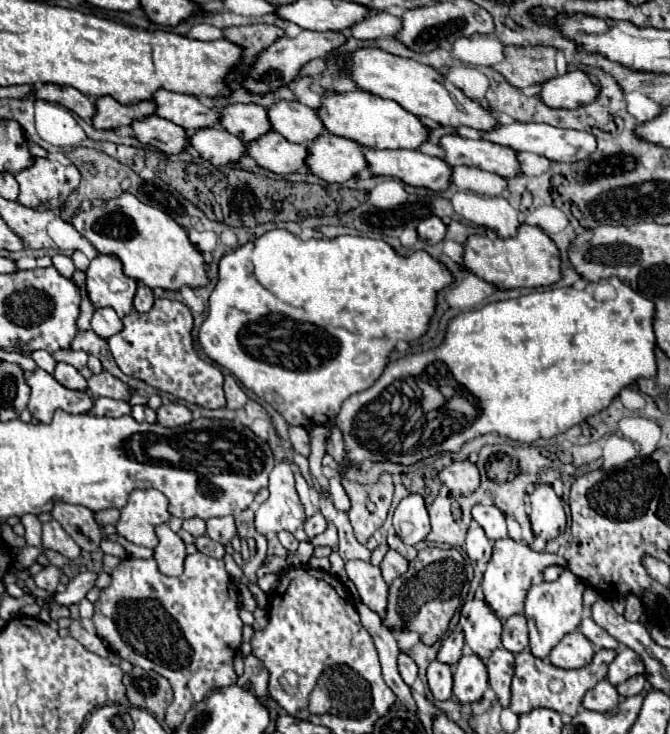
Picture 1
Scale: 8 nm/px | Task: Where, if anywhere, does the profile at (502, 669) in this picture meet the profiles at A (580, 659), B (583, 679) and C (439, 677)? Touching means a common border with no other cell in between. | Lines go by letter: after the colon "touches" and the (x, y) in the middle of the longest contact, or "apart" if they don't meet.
A: apart
B: touches (512, 679)
C: apart

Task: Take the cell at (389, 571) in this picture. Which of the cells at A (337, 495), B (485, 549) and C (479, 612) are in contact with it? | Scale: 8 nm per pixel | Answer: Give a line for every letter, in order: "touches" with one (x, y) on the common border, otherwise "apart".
A: apart
B: apart
C: apart

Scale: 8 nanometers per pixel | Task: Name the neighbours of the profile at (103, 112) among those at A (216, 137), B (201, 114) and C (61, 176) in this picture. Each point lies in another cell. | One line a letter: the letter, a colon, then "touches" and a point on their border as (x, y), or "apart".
A: apart
B: touches (155, 105)
C: apart

